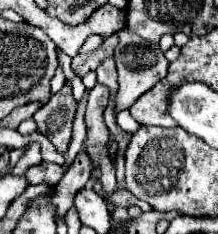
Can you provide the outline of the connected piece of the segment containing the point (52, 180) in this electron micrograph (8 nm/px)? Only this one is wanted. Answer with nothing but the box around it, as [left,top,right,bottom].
[25,161,65,187]

